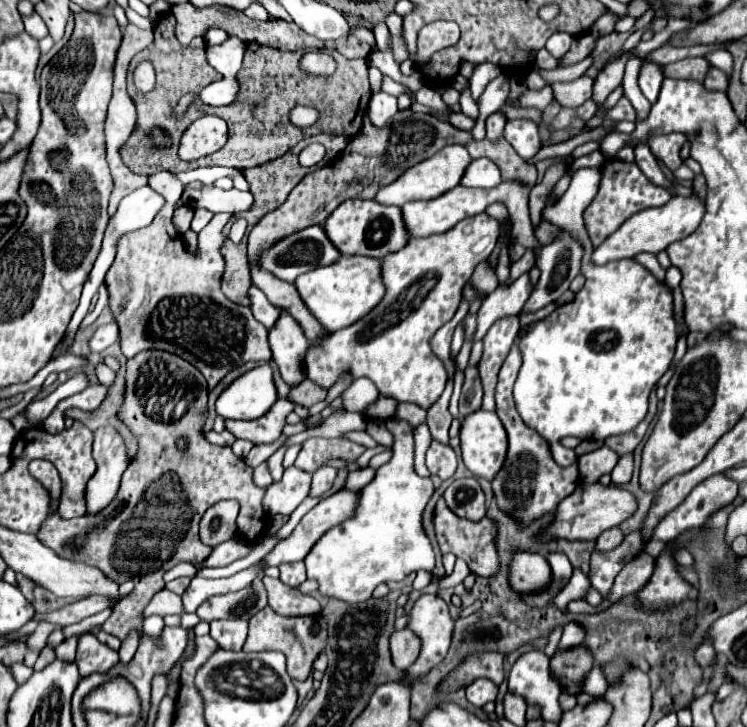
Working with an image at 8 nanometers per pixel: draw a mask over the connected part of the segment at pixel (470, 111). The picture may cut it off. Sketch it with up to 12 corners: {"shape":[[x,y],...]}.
{"shape":[[470,88],[460,92],[461,111],[477,119],[479,109]]}

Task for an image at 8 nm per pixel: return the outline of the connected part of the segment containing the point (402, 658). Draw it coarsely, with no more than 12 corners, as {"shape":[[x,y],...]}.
{"shape":[[409,629],[391,635],[395,667],[409,669],[417,661],[419,637]]}

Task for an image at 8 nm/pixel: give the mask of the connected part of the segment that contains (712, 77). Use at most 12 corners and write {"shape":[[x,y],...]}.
{"shape":[[709,67],[703,83],[707,89],[727,91],[729,77]]}

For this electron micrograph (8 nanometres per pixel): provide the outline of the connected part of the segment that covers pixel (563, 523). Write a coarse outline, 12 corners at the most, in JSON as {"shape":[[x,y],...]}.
{"shape":[[583,483],[545,539],[597,539],[637,511],[623,487]]}

